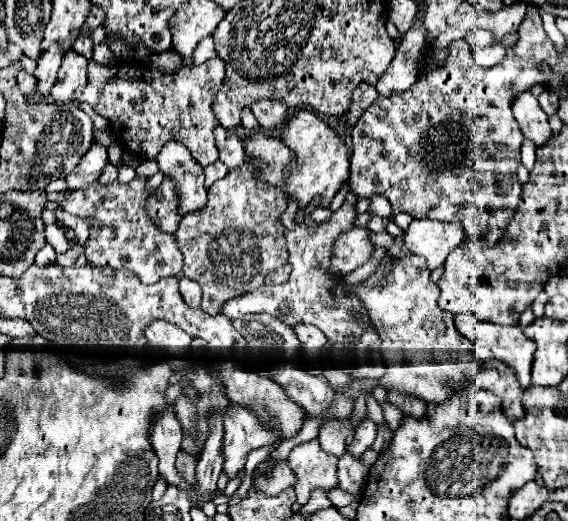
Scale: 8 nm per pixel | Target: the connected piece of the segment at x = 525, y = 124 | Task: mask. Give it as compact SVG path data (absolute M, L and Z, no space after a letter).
M522 91L512 101L512 113L524 133L534 145L544 145L550 139L550 125L548 115L542 111L538 99L530 91Z

